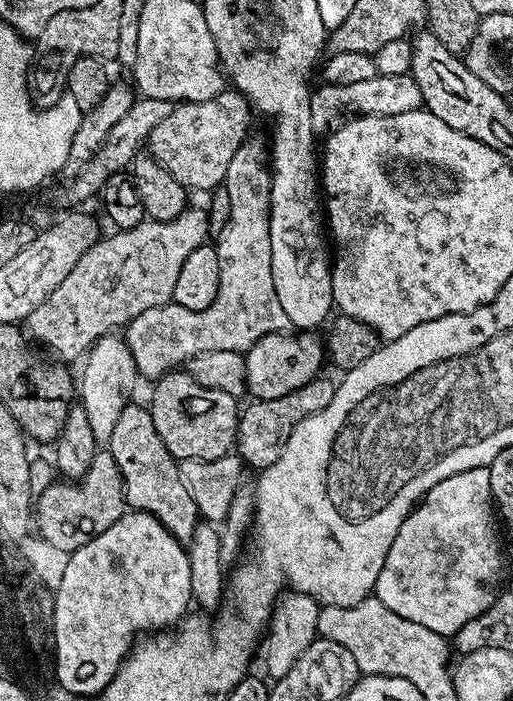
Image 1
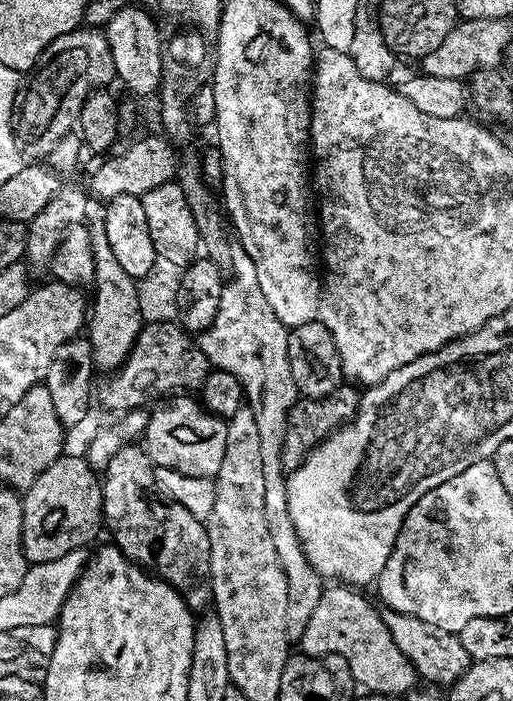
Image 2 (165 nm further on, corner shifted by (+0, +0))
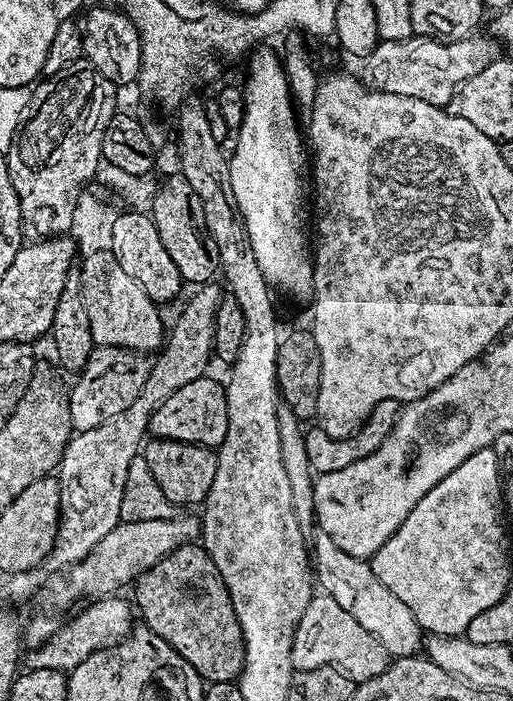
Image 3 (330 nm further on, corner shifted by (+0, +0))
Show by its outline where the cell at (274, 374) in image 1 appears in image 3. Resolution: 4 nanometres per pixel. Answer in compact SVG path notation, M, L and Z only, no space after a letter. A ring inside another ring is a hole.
M205 374L194 378L194 382L186 382L158 410L154 410L150 432L153 437L162 440L177 440L187 444L200 444L203 448L219 449L220 443L226 438L228 411L226 410L225 385L211 380L211 375Z

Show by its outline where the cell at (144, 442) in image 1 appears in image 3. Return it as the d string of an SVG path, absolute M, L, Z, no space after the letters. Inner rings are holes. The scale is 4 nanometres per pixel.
M189 542L175 548L134 581L134 608L143 623L162 638L208 684L233 683L244 669L244 639L222 582L210 554L199 543Z

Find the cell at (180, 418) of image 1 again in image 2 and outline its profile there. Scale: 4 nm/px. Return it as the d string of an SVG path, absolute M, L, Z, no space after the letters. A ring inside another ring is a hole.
M176 394L171 398L161 399L155 405L157 408L148 412L142 447L155 467L178 470L178 474L186 474L190 478L214 478L222 466L222 457L226 454L226 423L221 417L208 411L199 399L191 400L188 396L191 395Z

